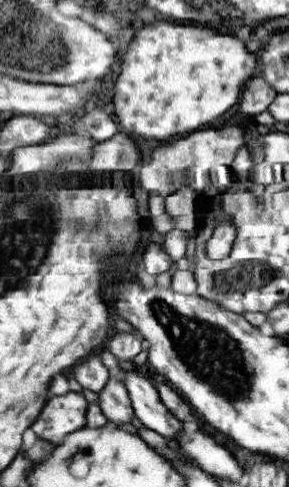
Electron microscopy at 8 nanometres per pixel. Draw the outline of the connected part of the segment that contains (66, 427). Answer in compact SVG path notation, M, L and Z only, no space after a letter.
M68 392L52 398L48 408L44 408L44 416L40 416L32 428L40 438L62 442L68 434L88 424L87 412L88 400L78 392Z

